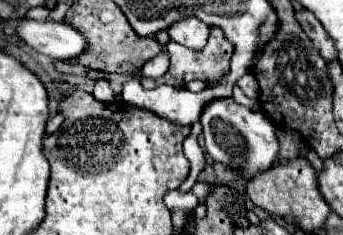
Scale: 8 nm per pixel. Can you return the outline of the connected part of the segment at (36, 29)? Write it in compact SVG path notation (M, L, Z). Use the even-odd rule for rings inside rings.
M21 19L17 35L35 51L57 61L75 61L87 47L85 35L63 21Z

